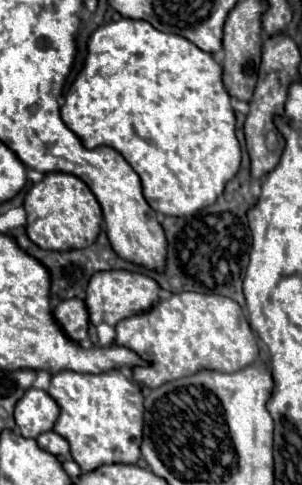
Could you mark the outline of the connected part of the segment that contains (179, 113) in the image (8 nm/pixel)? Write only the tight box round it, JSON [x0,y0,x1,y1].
[60,18,240,216]

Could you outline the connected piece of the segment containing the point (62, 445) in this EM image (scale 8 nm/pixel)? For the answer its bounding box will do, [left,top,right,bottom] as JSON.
[36,430,70,456]

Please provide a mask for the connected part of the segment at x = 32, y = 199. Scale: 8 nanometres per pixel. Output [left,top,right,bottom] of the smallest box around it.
[24,172,102,250]

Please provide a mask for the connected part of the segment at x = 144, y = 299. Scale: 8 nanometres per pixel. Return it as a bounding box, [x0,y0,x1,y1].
[86,270,160,326]

